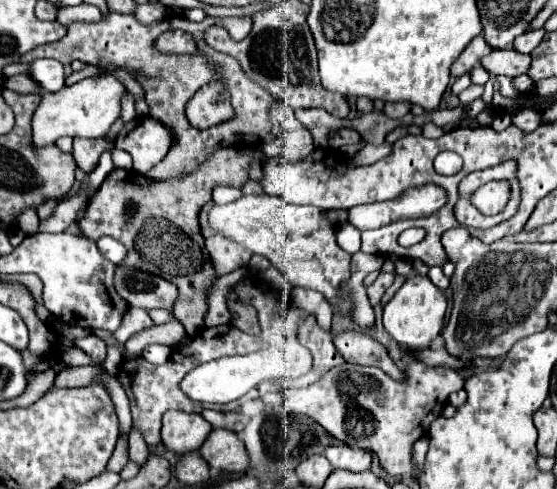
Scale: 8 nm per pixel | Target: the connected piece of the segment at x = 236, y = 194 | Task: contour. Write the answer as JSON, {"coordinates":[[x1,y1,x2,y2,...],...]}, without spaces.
{"coordinates":[[219,185,213,189,213,201,217,205,223,205,223,203,231,203,231,201,237,201,241,197,241,189,235,189,235,187,227,187,227,185]]}

